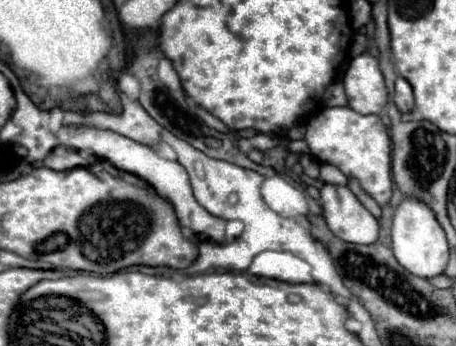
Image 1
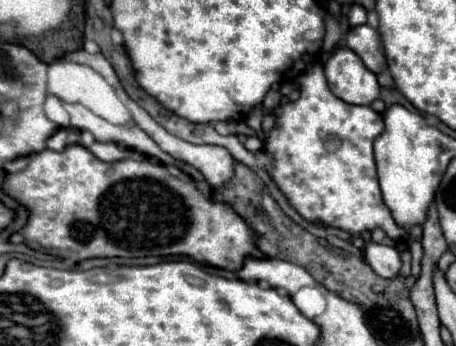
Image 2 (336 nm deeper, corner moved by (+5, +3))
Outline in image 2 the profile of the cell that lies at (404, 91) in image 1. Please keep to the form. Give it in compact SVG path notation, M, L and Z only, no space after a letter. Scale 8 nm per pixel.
M361 24L361 26L349 28L345 42L349 48L353 48L353 52L357 52L357 56L361 56L363 64L371 72L379 74L385 68L385 56L381 52L379 36L377 36L377 30L373 30L371 26Z

